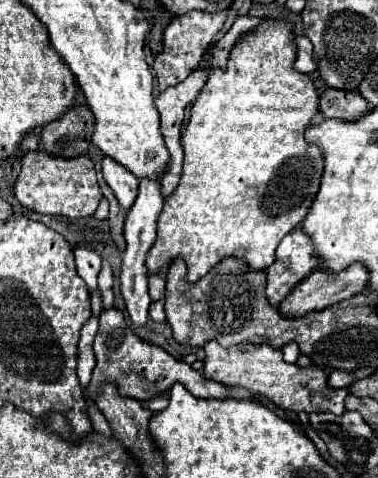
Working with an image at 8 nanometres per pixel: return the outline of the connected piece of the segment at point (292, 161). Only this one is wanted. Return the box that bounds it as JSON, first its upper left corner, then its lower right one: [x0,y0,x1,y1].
[145,19,323,283]

